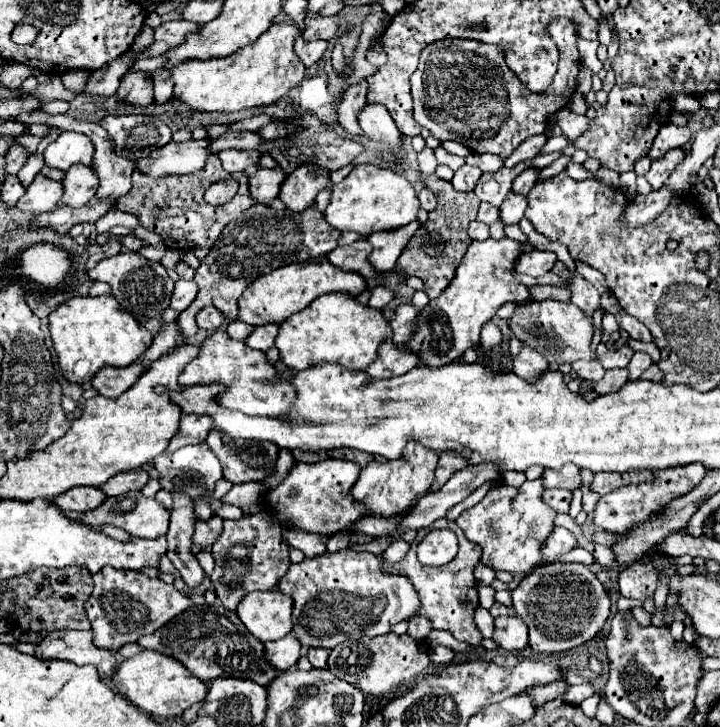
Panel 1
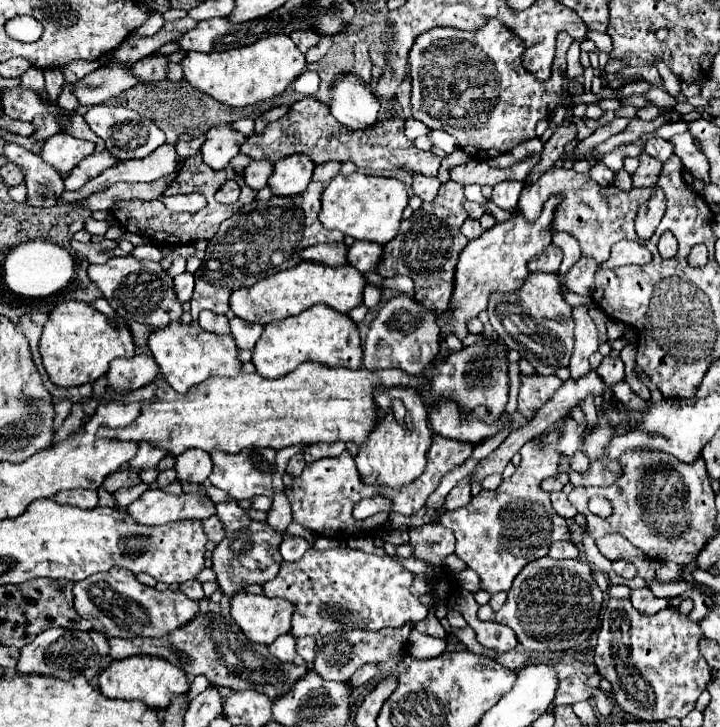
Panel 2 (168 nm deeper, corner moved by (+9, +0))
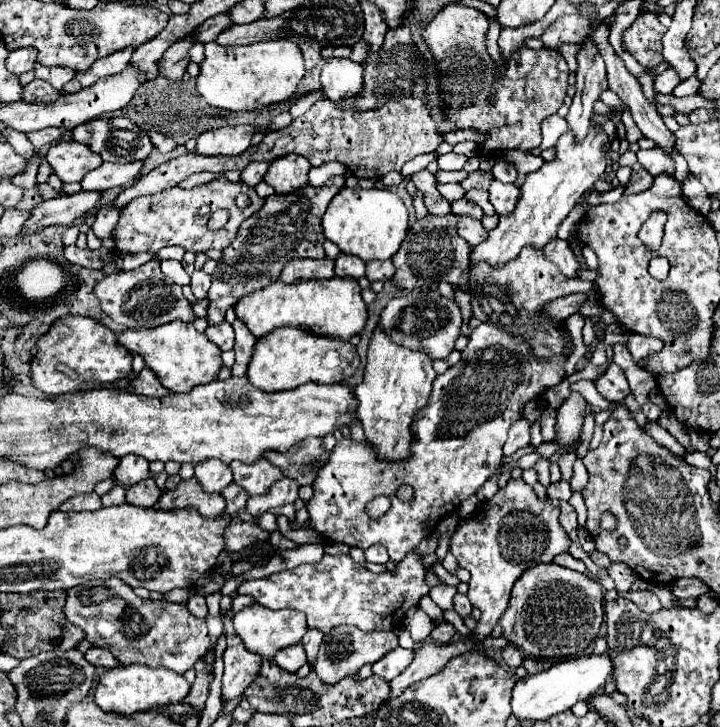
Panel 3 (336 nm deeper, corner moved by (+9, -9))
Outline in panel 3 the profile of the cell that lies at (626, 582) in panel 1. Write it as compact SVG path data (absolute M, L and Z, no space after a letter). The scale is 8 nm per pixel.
M621 562L611 564L611 566L607 568L607 572L609 572L609 576L615 580L615 588L617 588L619 592L629 590L631 584L637 580L637 574L633 574L633 570L629 570L629 566L625 566L625 564L621 564Z

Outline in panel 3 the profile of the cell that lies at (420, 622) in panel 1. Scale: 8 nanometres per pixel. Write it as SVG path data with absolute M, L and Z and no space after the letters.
M441 622L437 628L433 628L431 632L431 640L437 644L447 644L455 634L455 628L449 622Z

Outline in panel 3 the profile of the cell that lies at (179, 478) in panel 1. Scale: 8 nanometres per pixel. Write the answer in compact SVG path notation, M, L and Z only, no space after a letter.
M213 458L195 464L195 478L205 492L221 492L225 486L233 482L229 466Z

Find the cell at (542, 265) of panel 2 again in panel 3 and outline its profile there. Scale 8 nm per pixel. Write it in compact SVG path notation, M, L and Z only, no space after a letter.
M557 238L557 240L549 242L549 246L543 248L543 254L545 254L545 258L549 258L561 270L561 274L565 274L565 278L575 276L577 262L575 262L575 256L573 256L573 252L569 248L569 242Z

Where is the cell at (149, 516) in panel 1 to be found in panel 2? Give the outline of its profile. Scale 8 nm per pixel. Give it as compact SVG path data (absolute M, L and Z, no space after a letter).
M153 487L125 511L133 515L141 525L165 525L183 519L207 519L215 515L215 503L207 495L169 495Z

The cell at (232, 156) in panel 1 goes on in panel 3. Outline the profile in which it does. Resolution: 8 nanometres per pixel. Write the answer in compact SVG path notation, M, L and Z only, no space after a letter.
M225 126L203 132L197 138L195 152L201 156L237 156L251 146L253 126Z

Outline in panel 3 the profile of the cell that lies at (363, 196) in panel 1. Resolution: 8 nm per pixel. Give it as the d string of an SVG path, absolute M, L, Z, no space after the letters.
M343 186L327 206L321 220L323 234L327 240L337 244L341 252L353 254L367 260L389 260L399 250L407 234L407 208L397 192L391 190L363 190Z

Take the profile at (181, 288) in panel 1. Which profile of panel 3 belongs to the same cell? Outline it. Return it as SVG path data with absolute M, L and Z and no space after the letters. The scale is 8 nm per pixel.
M197 270L197 272L191 274L191 284L189 286L193 290L193 296L197 300L203 300L205 294L207 294L207 290L209 290L209 286L211 286L211 276L205 274L205 272L201 272L201 270Z

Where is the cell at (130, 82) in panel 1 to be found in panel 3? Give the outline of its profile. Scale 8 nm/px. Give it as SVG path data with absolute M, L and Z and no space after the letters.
M183 38L181 42L175 42L169 50L165 50L161 62L161 76L167 80L181 80L185 74L185 66L189 64L189 48L191 48L191 38Z

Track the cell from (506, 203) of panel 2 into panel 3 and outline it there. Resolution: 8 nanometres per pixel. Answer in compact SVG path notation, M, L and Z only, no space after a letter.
M493 182L489 186L489 202L495 206L499 216L511 214L513 206L517 206L517 198L521 196L519 188L515 184L503 184L503 182Z

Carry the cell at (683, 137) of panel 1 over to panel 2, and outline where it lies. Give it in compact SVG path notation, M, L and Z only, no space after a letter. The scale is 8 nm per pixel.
M651 139L645 145L645 153L649 153L651 157L655 157L655 159L659 159L663 163L673 155L673 147L669 147L669 143L663 141L663 139Z

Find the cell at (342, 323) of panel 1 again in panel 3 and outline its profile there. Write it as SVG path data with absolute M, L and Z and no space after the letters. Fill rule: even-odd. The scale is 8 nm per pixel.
M282 327L265 334L265 338L257 340L253 358L249 362L247 378L255 388L265 392L291 390L305 382L319 384L335 384L345 382L359 368L359 356L351 342L341 342L339 338L317 338L306 330ZM333 354L333 356L331 356ZM327 356L331 356L331 366L327 364Z

